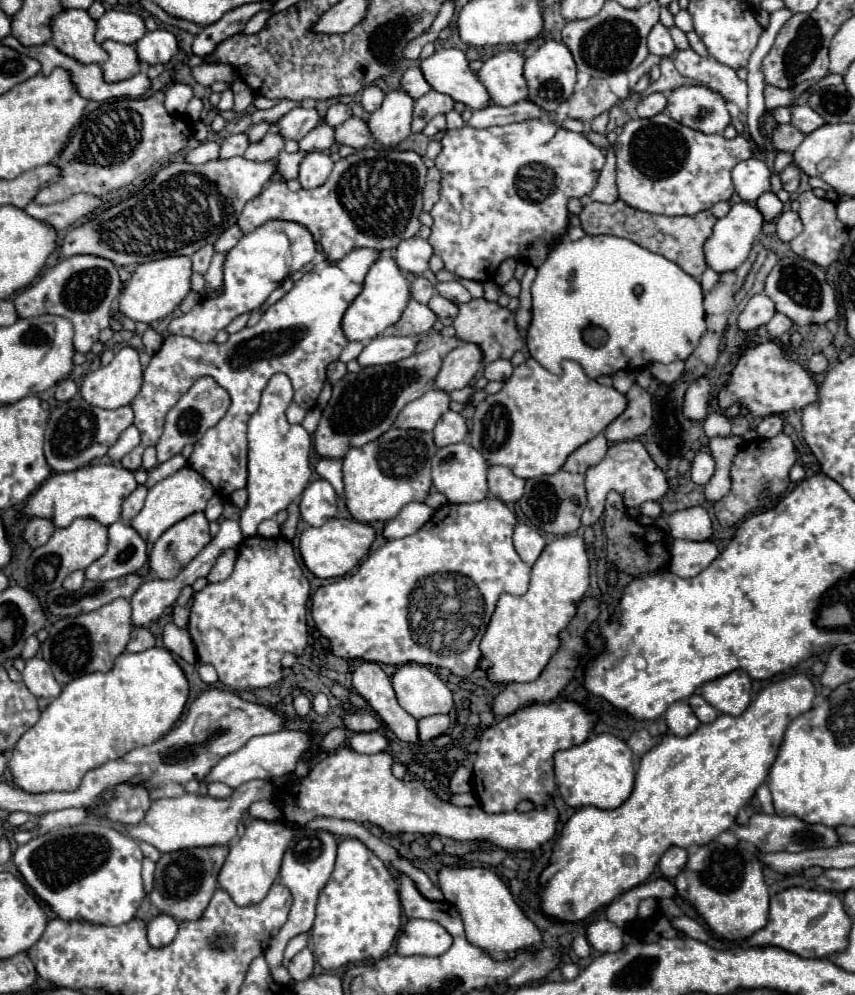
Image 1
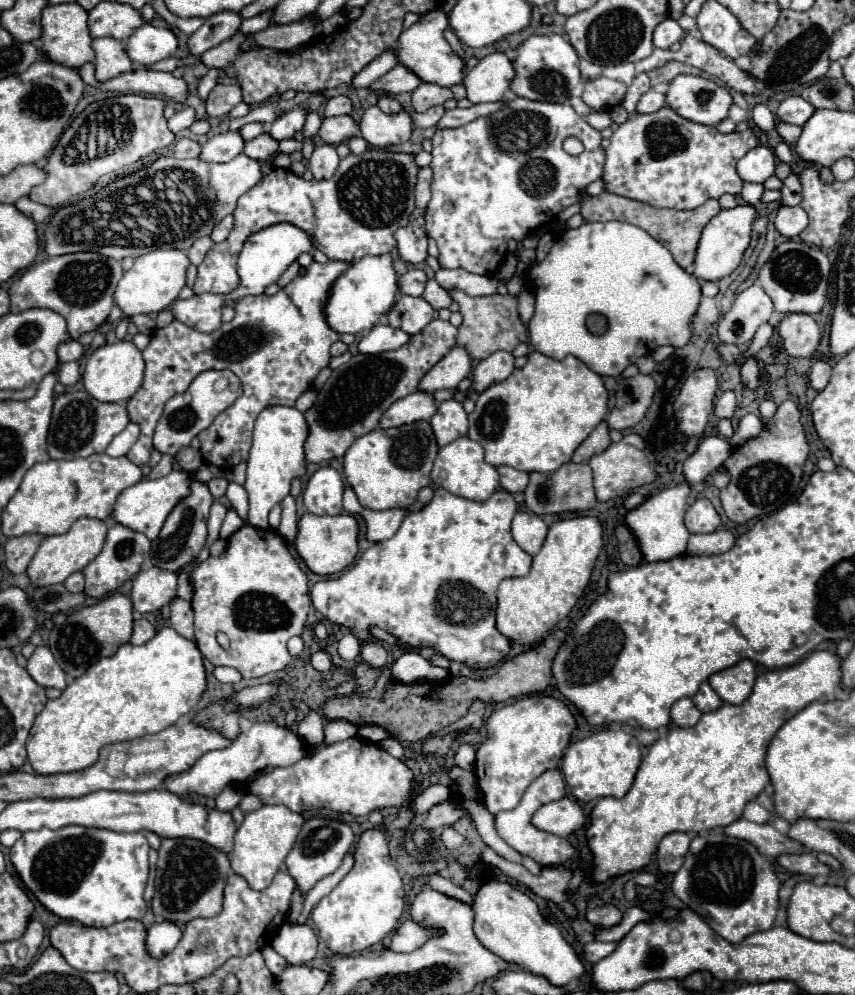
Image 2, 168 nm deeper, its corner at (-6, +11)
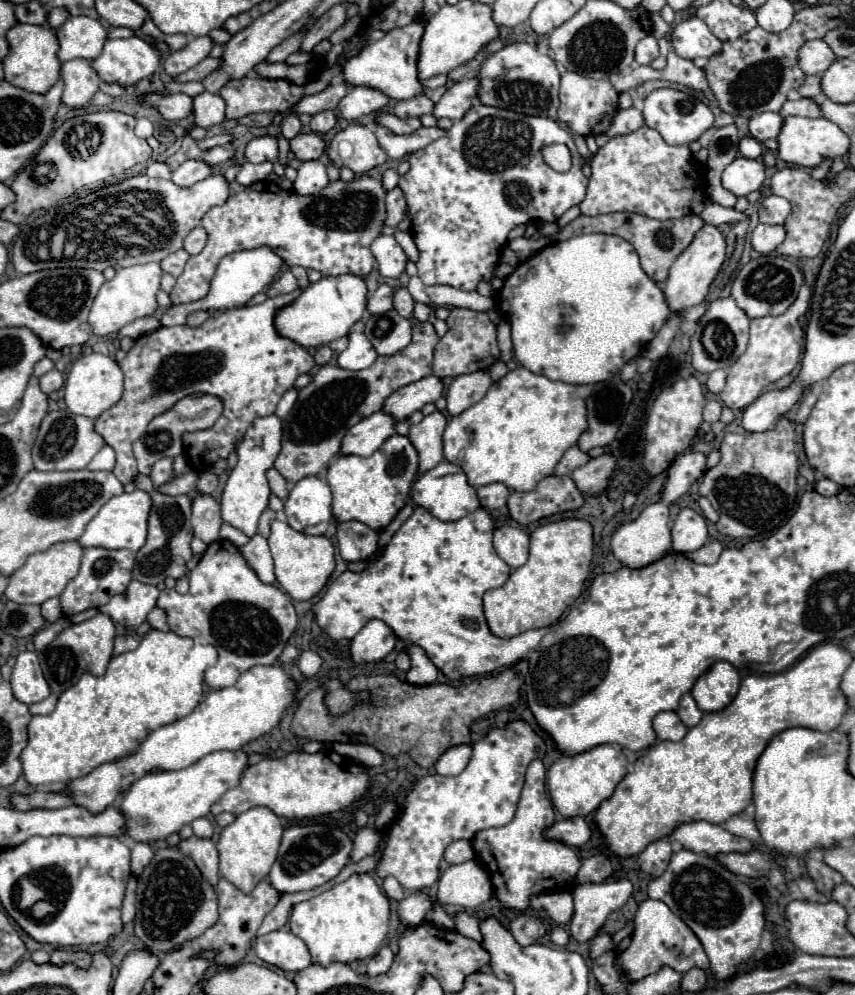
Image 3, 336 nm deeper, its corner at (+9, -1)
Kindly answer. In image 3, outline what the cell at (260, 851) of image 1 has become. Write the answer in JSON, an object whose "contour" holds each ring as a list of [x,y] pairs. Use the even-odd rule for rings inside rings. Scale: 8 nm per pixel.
{"contour":[[[250,808],[242,812],[230,826],[226,826],[218,840],[218,854],[220,854],[220,876],[226,878],[242,892],[252,892],[256,884],[268,876],[272,864],[278,858],[280,838],[282,838],[282,824],[280,818],[270,808]]]}

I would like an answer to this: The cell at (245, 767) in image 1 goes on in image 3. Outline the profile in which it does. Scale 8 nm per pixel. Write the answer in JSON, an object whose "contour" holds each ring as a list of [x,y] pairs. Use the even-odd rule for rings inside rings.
{"contour":[[[236,750],[212,752],[204,756],[204,760],[198,760],[180,772],[156,772],[142,776],[130,786],[120,804],[120,810],[128,820],[128,836],[140,842],[154,842],[178,832],[184,824],[190,824],[196,818],[208,816],[212,804],[216,804],[226,790],[240,784],[240,776],[246,768],[248,754],[244,750]]]}

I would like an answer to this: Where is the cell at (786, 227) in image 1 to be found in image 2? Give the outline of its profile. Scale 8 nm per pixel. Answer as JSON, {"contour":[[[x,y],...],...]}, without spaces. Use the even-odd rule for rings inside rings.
{"contour":[[[781,206],[773,224],[781,236],[797,238],[803,232],[803,228],[809,224],[809,220],[801,206]]]}

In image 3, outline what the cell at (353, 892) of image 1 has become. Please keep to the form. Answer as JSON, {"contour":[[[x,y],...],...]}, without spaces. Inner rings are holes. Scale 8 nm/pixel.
{"contour":[[[352,874],[346,882],[332,886],[320,896],[292,908],[290,930],[304,940],[312,962],[328,966],[332,962],[352,962],[372,958],[388,934],[390,902],[370,874]]]}

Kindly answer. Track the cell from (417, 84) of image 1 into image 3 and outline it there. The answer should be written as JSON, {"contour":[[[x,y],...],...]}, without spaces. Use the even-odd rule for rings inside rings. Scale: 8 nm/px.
{"contour":[[[352,86],[348,90],[348,94],[344,96],[344,100],[340,100],[336,112],[340,116],[344,116],[346,120],[358,120],[366,114],[382,110],[384,106],[388,106],[388,102],[390,102],[390,98],[376,88]]]}

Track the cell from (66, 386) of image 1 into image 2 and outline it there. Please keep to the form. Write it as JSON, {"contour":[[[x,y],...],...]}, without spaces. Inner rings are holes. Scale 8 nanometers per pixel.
{"contour":[[[65,362],[59,366],[59,382],[65,386],[73,386],[79,380],[79,364],[77,362]]]}

